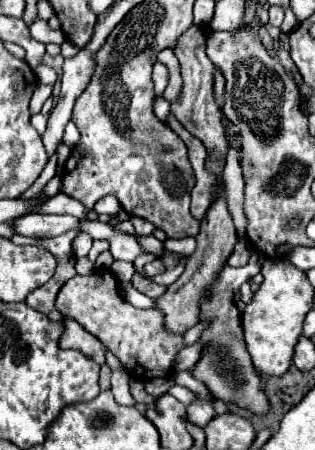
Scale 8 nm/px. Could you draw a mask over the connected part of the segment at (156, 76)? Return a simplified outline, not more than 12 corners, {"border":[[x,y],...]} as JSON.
{"border":[[154,65],[154,91],[164,93],[166,69]]}

